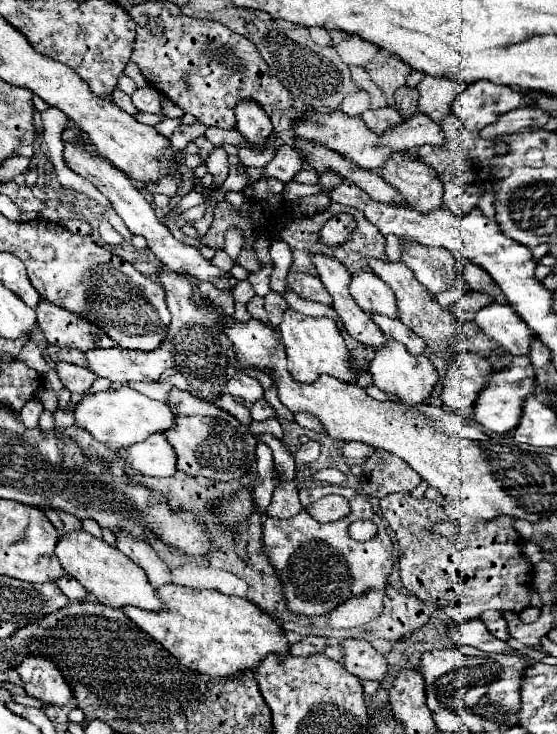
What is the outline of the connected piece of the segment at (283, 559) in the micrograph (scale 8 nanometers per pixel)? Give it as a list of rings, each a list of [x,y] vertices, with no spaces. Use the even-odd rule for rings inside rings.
[[[324,485],[314,489],[300,489],[300,503],[304,509],[298,515],[290,519],[266,517],[262,525],[264,553],[282,583],[286,609],[306,617],[326,615],[352,597],[360,597],[370,591],[384,591],[396,557],[394,557],[394,547],[386,533],[386,527],[382,519],[374,513],[366,497],[350,487]],[[332,493],[342,495],[350,503],[350,515],[334,523],[318,523],[308,513],[308,507],[314,501]],[[360,519],[370,519],[378,527],[376,537],[368,541],[354,541],[348,535],[348,525]]]

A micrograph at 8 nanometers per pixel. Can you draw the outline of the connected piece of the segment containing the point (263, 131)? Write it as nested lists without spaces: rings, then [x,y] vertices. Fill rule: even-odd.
[[[242,99],[236,105],[236,127],[238,131],[256,147],[260,147],[266,137],[272,133],[272,123],[270,117],[266,115],[266,111],[250,99]]]

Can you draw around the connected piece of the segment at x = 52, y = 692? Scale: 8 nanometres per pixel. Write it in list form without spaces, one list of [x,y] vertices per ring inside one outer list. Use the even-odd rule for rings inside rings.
[[[26,655],[16,671],[20,673],[24,689],[30,697],[36,697],[48,705],[64,705],[70,701],[72,689],[50,657]]]

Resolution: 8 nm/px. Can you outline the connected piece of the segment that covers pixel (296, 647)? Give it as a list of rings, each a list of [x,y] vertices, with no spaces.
[[[308,635],[302,637],[302,641],[290,645],[290,653],[292,655],[314,655],[314,653],[322,653],[326,647],[326,637],[316,637],[316,635]]]

